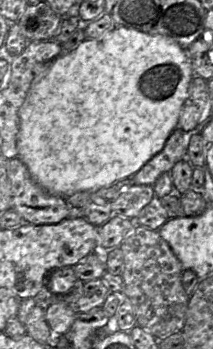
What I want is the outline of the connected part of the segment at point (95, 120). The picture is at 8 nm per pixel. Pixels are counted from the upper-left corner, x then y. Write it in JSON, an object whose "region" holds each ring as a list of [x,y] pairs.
{"region":[[[113,26],[97,38],[86,38],[74,50],[63,51],[54,60],[47,72],[30,88],[19,110],[20,126],[17,136],[17,157],[23,161],[39,186],[52,195],[65,198],[79,191],[108,187],[121,180],[131,179],[143,165],[162,150],[170,134],[177,128],[180,111],[187,98],[192,78],[193,69],[187,56],[187,50],[168,37],[150,35],[123,26]]]}

